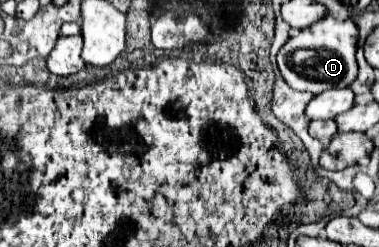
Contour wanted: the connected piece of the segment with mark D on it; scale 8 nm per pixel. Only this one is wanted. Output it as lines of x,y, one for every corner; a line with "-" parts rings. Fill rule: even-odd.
324,16
322,20
314,22
308,28
302,28
298,34
288,38
288,42
276,54
278,70
282,78
286,80
286,84
294,90
306,90
312,94
320,94
330,88
346,88
354,82
356,72
358,72
358,64
354,58
356,40
358,40
358,28
350,18
338,20
334,16
-
296,50
314,50
316,54
310,60
294,62
292,56

